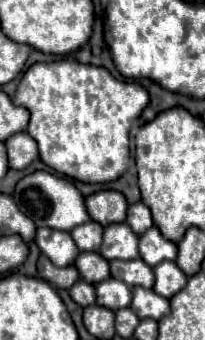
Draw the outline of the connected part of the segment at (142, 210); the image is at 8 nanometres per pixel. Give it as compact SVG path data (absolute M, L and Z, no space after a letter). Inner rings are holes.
M136 202L136 204L130 204L128 206L128 218L126 218L126 224L140 236L144 234L154 222L152 222L152 212L146 204L142 202Z

